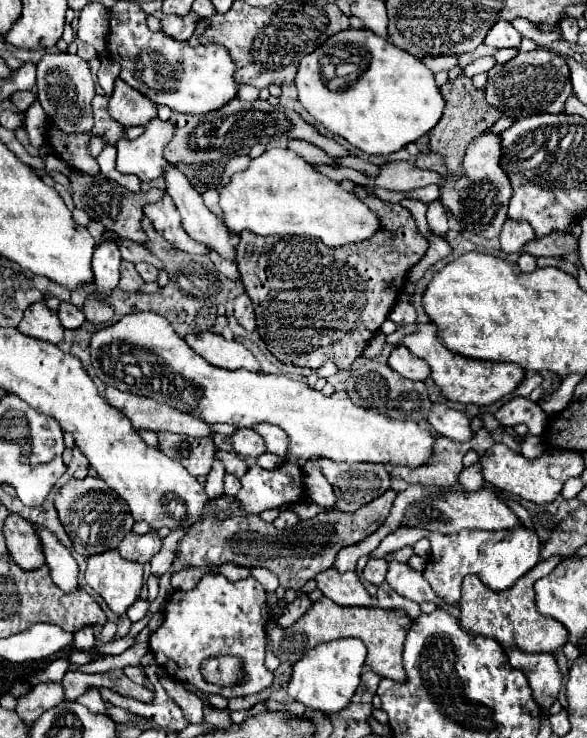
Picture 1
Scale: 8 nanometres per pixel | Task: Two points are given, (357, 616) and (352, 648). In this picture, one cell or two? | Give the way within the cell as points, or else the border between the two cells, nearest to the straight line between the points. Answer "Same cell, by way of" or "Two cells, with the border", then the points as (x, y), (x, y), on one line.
Two cells, with the border (299, 661), (311, 649), (319, 646), (319, 643), (334, 641), (340, 638), (357, 638), (363, 641), (367, 648), (365, 665)

